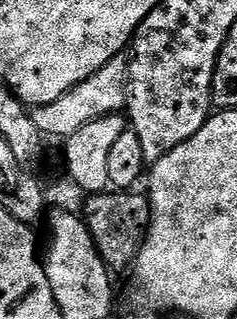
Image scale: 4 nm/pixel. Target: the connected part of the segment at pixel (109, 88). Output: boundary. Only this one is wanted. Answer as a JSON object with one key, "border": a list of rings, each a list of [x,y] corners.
{"border":[[[126,55],[115,56],[108,64],[101,66],[97,74],[85,78],[73,90],[69,90],[57,102],[38,105],[31,112],[33,122],[37,122],[37,130],[43,132],[44,137],[60,136],[66,138],[77,134],[81,126],[93,122],[102,116],[114,116],[122,113],[127,106],[127,66],[129,60]]]}

